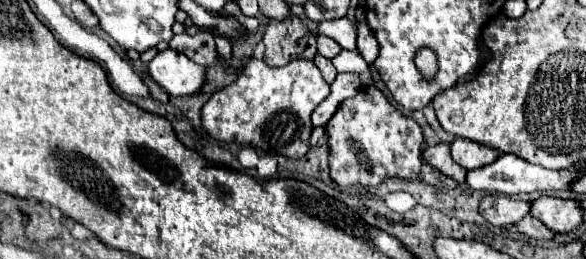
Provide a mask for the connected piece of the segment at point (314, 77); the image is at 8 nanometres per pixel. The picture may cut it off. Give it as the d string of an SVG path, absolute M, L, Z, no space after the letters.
M253 57L241 71L235 85L227 85L213 93L203 105L201 125L219 143L251 145L269 155L299 159L309 151L309 117L327 95L329 87L313 61L297 59L289 61L285 67L271 69L261 59Z

